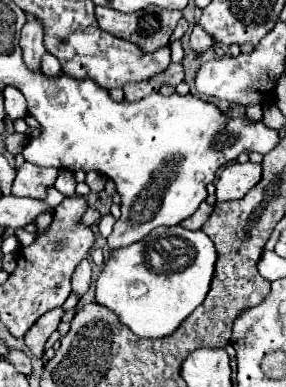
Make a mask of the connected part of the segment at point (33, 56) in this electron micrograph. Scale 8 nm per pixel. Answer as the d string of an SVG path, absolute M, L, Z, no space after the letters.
M28 20L20 32L20 48L24 52L24 62L30 70L40 70L40 58L46 52L42 44L42 24L40 20Z

